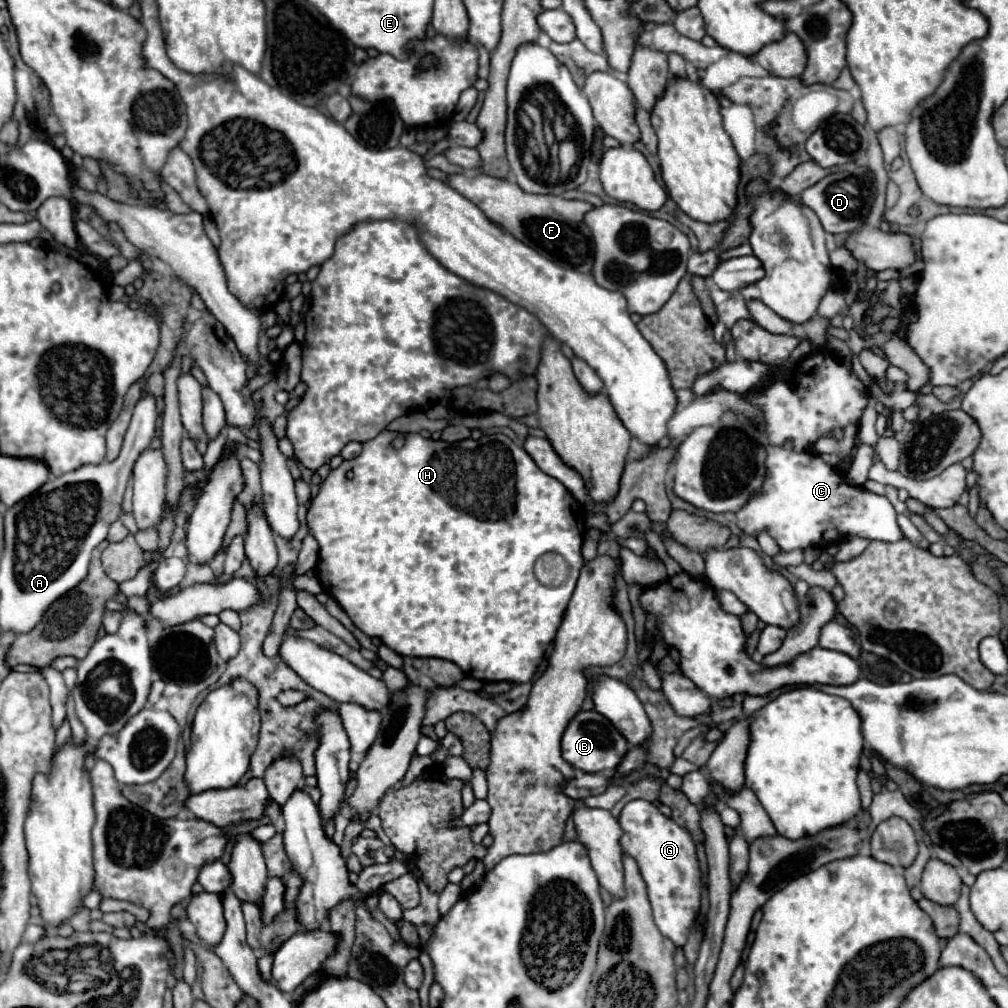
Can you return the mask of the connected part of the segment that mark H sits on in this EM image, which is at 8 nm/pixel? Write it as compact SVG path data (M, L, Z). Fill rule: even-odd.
M382 431L374 439L364 443L364 449L358 457L344 461L340 467L332 469L328 477L322 481L320 491L314 499L310 499L308 507L308 533L318 541L320 553L318 563L314 567L314 573L318 569L318 581L326 593L330 593L342 609L346 609L352 623L362 629L368 637L382 639L384 645L394 649L398 655L410 655L410 657L438 657L456 663L468 677L480 679L480 681L514 681L524 683L530 681L536 667L544 659L544 653L550 645L550 641L556 637L556 631L562 623L562 615L566 611L566 605L572 597L578 573L584 565L580 547L582 537L586 531L584 525L584 511L582 505L570 495L570 491L554 477L546 475L538 469L534 459L516 443L512 443L502 433L482 435L478 441L464 439L458 443L446 443L446 441L434 441L424 439L418 433L410 433L406 443L396 449L392 445L396 433ZM544 553L560 553L568 565L570 565L570 577L560 587L546 587L534 577L534 563Z

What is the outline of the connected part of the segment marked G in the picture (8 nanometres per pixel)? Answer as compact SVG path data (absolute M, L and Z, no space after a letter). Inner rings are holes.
M642 799L630 801L622 809L618 823L624 831L620 837L620 845L628 855L636 859L640 875L646 883L656 927L676 947L684 947L688 941L688 933L698 917L704 889L692 835L684 827L676 825L670 817L664 817L656 805Z

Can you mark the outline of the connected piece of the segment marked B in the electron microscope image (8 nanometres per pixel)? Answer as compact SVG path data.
M580 711L568 723L562 737L562 757L576 769L596 773L602 769L616 769L628 751L628 741L614 729L614 725L594 711Z

